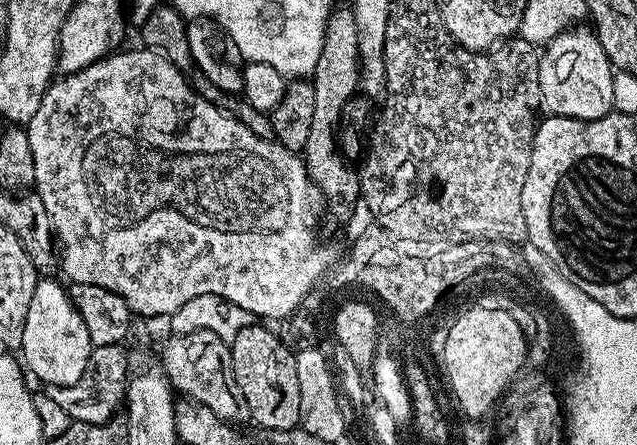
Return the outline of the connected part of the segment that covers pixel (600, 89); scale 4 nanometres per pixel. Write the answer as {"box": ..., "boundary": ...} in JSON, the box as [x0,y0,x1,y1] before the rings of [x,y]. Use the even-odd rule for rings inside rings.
{"box":[539,26,615,120],"boundary":[[[572,26],[552,38],[539,57],[539,77],[543,108],[550,115],[596,120],[613,109],[615,72],[601,42],[590,27]]]}

